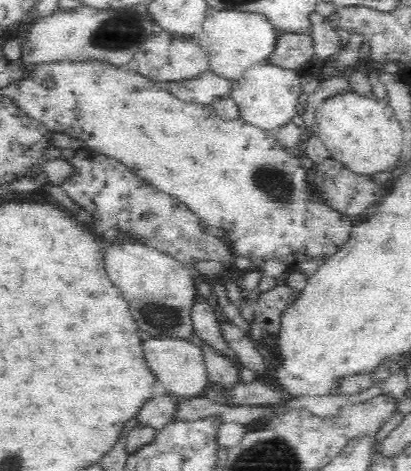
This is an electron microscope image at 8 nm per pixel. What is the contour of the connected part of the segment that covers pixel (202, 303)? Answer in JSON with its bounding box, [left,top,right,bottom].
[191,292,240,367]

